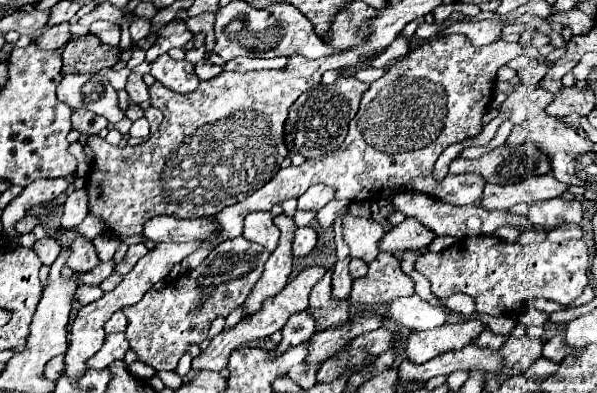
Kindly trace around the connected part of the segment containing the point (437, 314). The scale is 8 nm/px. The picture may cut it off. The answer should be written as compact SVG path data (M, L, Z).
M417 294L395 298L387 306L387 320L409 330L433 330L447 324L447 316L445 306L433 306L421 300Z

